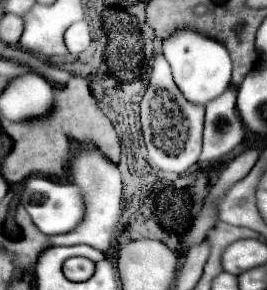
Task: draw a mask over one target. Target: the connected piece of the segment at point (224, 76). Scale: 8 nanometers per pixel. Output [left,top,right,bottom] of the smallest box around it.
[163,28,231,106]

